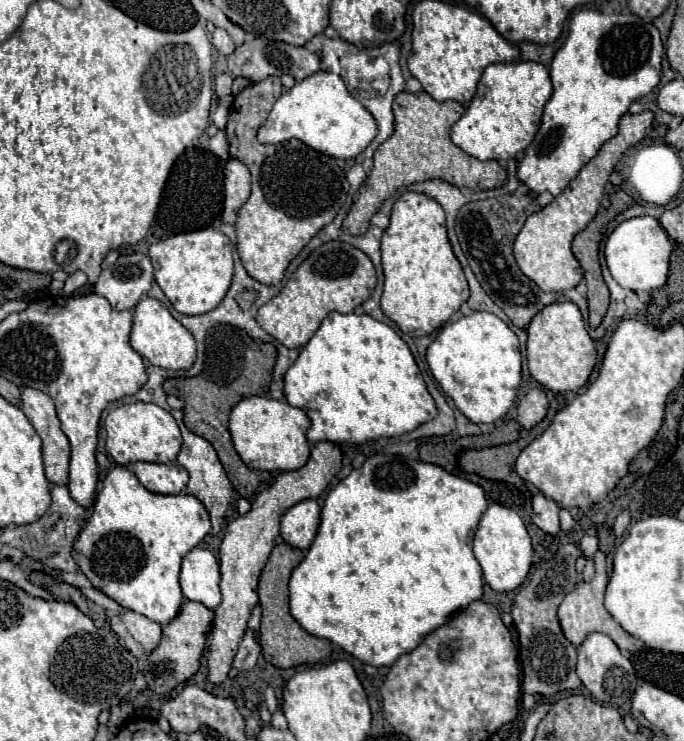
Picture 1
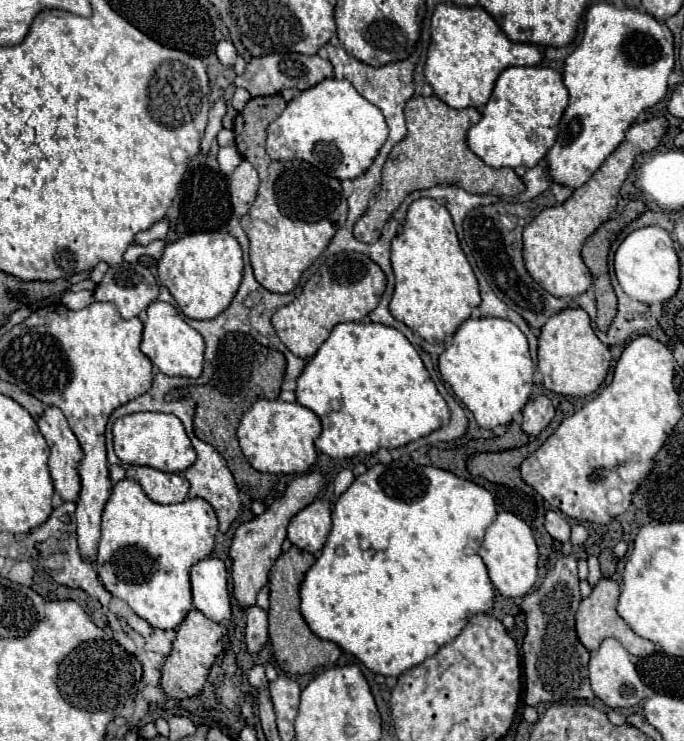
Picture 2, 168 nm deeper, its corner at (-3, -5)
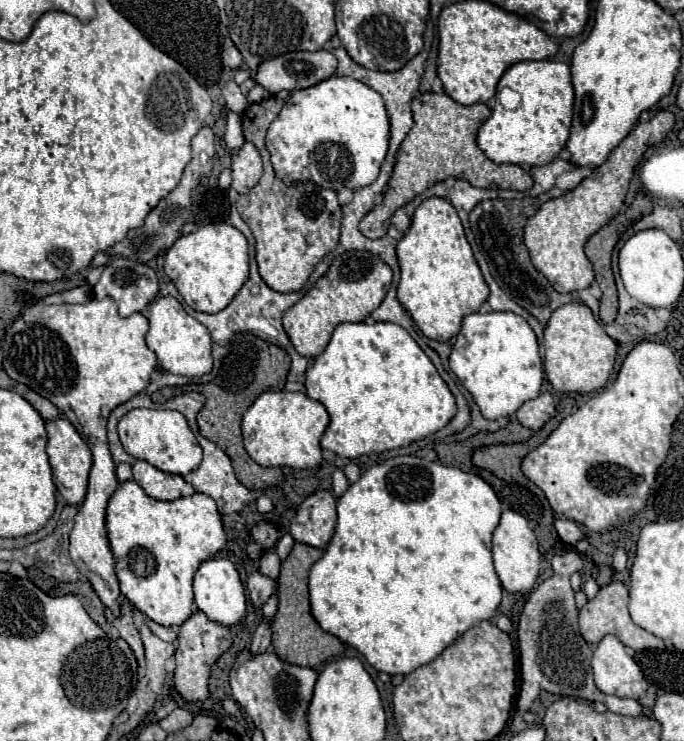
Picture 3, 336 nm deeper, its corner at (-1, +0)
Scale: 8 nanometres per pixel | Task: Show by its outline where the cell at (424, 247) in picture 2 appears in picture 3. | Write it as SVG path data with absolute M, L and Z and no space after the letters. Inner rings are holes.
M431 196L417 206L411 228L397 242L397 260L401 268L397 300L431 340L447 342L453 338L461 328L463 316L477 312L489 296L489 288L465 240L459 216L443 198Z

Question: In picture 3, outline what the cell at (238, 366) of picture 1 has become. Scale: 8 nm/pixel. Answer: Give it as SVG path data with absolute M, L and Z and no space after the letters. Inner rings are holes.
M251 332L235 334L231 338L231 342L227 344L227 350L229 352L223 358L221 370L215 376L215 380L201 386L201 392L205 394L207 400L205 400L205 406L197 414L199 432L205 438L209 438L211 442L215 442L217 446L221 446L221 450L225 450L225 454L229 454L237 480L245 488L265 490L265 488L277 486L283 480L283 472L281 472L281 468L263 468L249 458L249 454L243 448L243 440L241 440L241 418L259 394L273 390L273 386L277 386L277 390L283 390L291 358L283 348L279 348L271 342L265 342L257 336L253 336Z

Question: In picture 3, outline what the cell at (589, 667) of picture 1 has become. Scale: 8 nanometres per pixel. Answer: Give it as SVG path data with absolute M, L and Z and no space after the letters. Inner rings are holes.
M605 636L599 642L593 652L591 668L595 684L603 694L639 700L647 692L647 680L617 636Z

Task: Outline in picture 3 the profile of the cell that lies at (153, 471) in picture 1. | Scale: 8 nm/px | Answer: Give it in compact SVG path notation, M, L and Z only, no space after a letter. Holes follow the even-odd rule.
M143 460L133 466L133 480L155 500L177 500L185 484L183 476L161 472Z

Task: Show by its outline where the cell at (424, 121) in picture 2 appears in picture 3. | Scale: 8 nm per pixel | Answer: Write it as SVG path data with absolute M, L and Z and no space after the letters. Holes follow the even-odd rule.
M425 92L411 102L413 128L401 142L397 152L397 162L393 166L391 180L383 194L383 202L375 206L359 222L361 234L367 238L381 238L389 228L393 212L413 200L417 194L425 192L429 186L443 182L445 178L461 178L477 188L505 188L505 190L529 190L533 186L531 174L517 164L493 164L475 142L477 128L489 118L491 110L487 104L463 106L451 100L447 94Z

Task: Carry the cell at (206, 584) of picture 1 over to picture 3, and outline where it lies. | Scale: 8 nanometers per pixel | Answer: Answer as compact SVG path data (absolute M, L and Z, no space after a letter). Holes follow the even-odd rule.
M209 558L209 560L205 560L195 572L193 590L195 590L197 608L203 610L209 620L219 622L223 626L233 626L245 616L245 610L247 610L245 590L243 590L243 584L239 580L239 574L237 574L235 566L229 560L225 560L225 558Z

